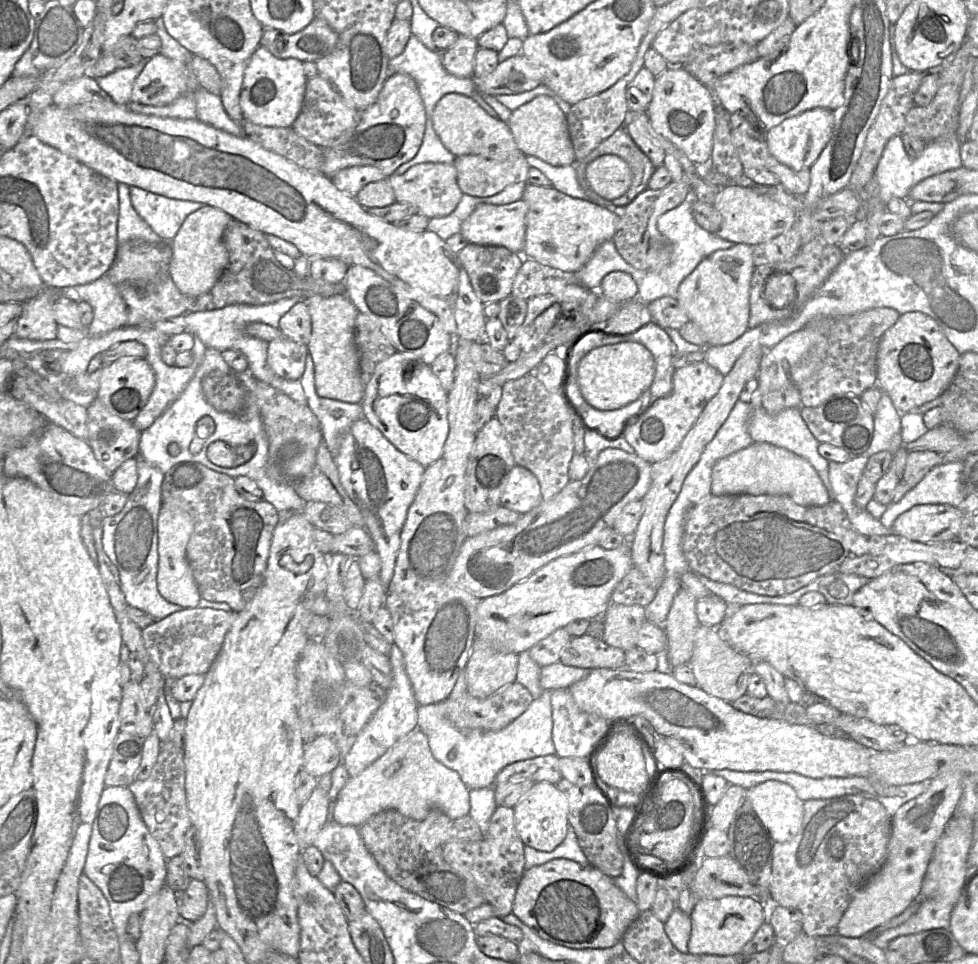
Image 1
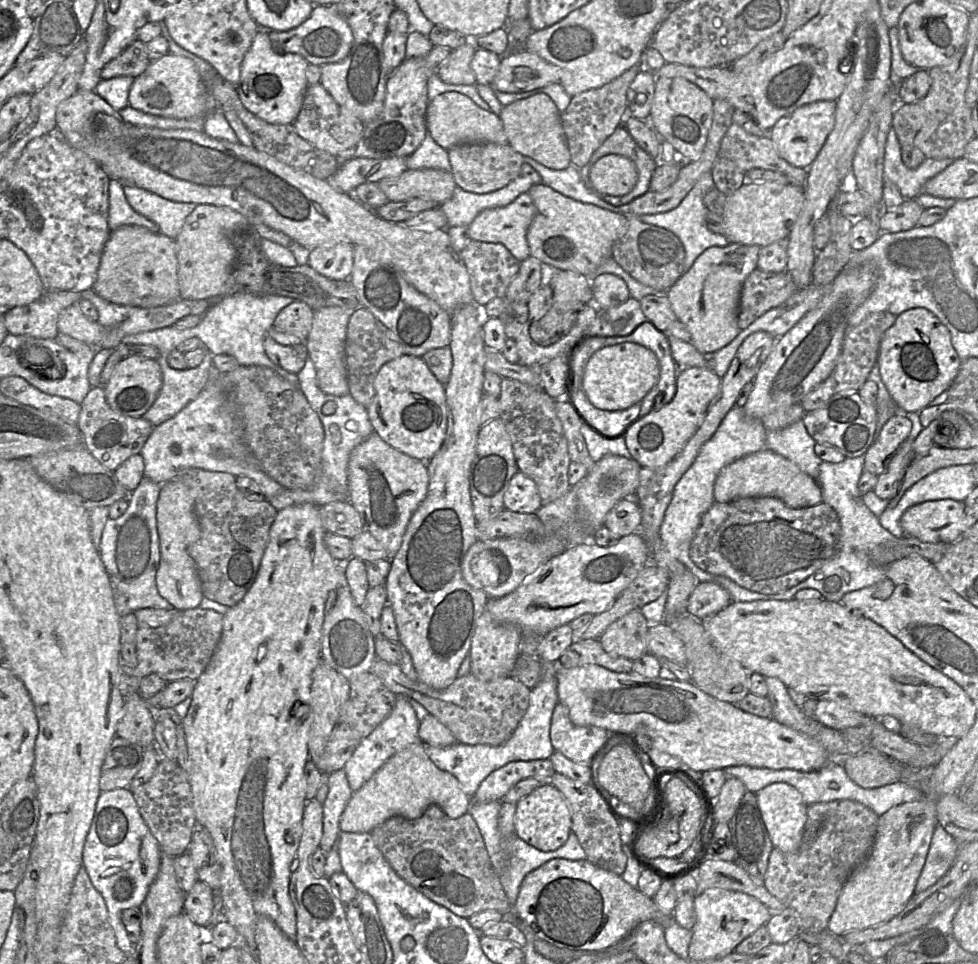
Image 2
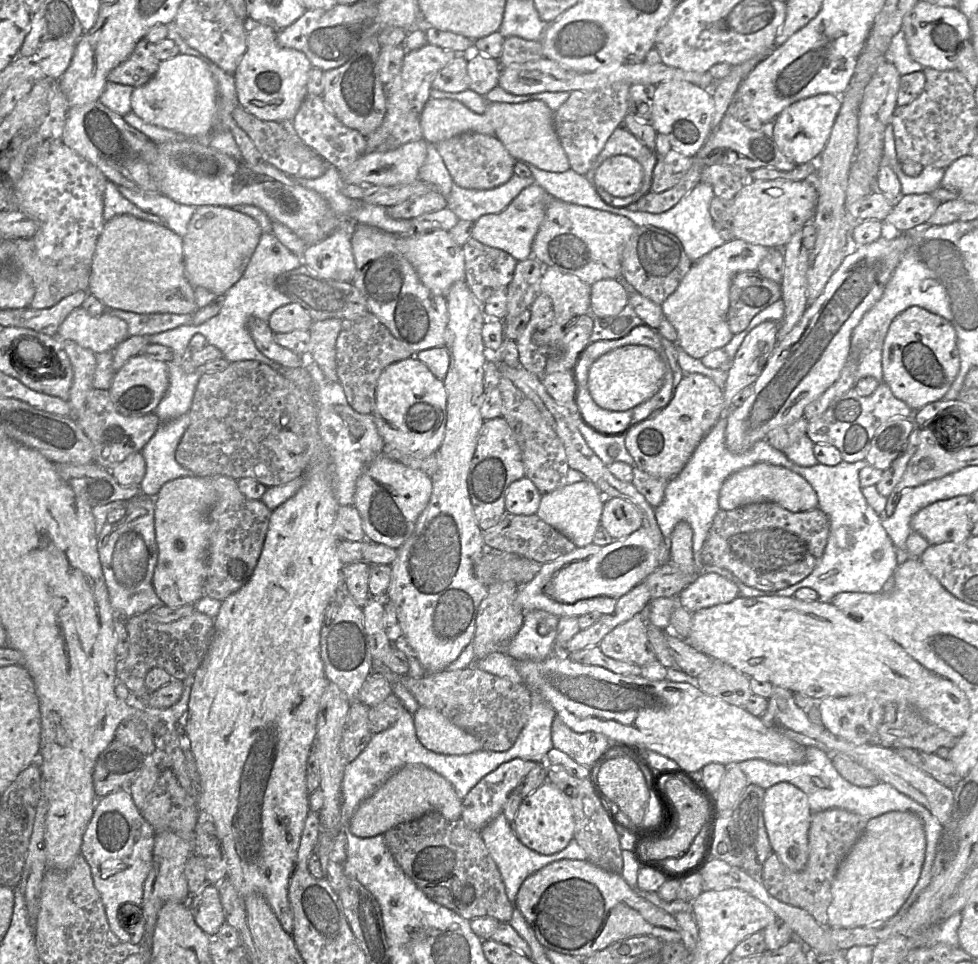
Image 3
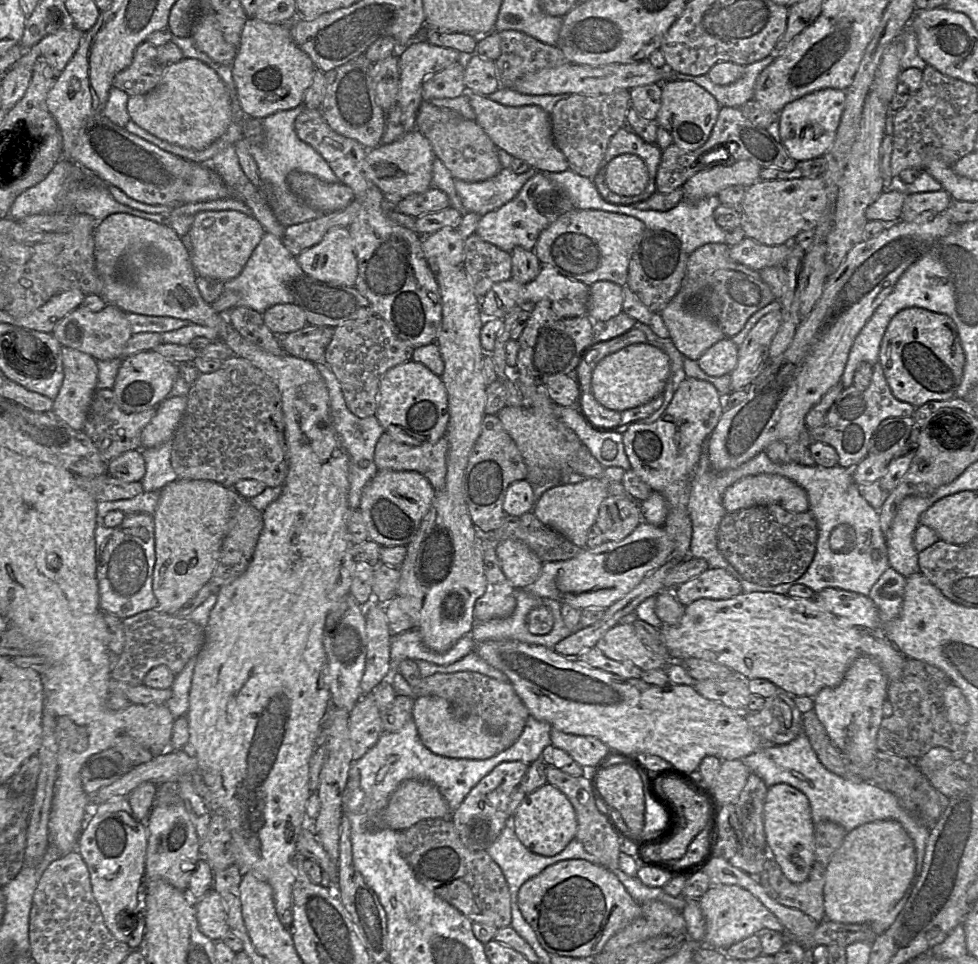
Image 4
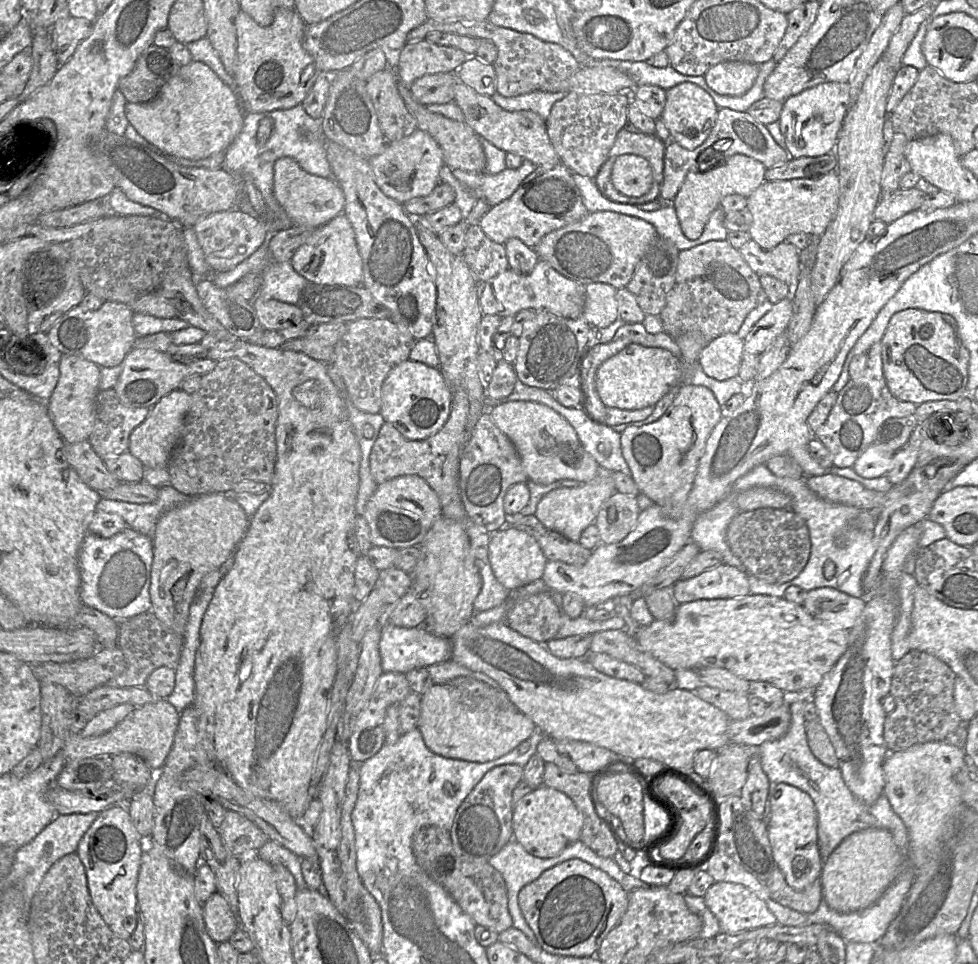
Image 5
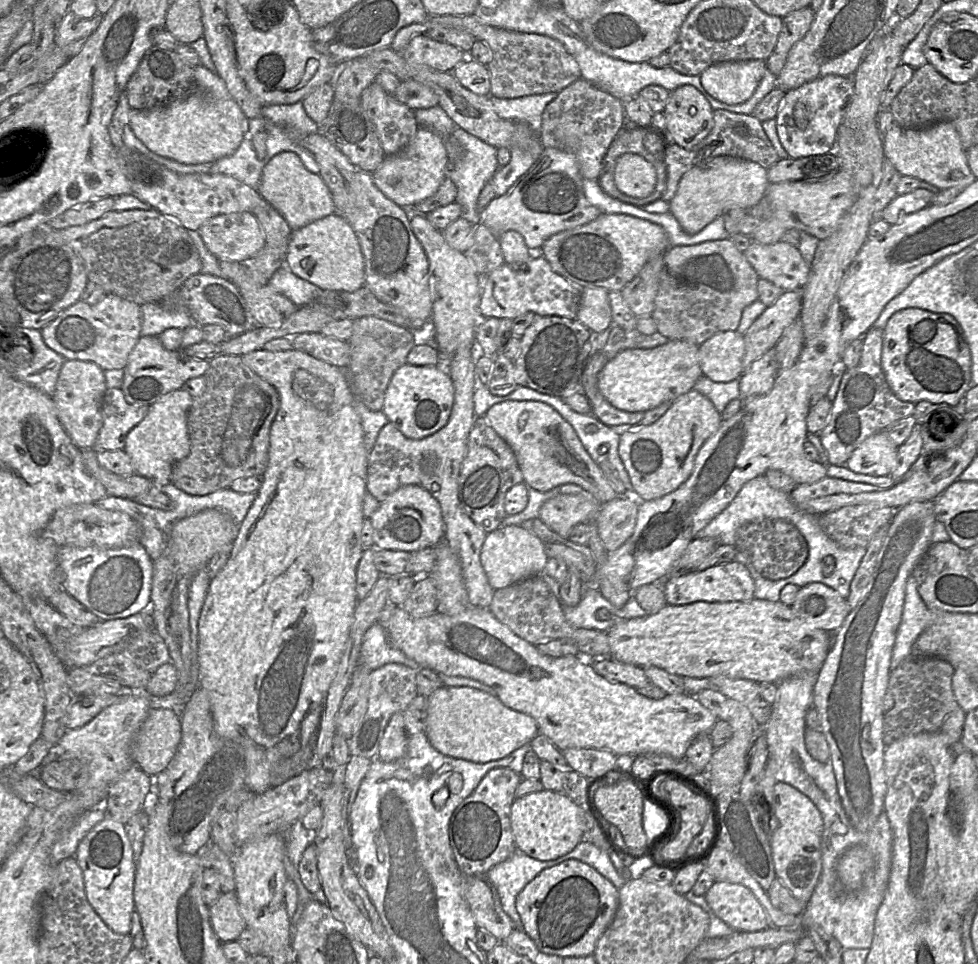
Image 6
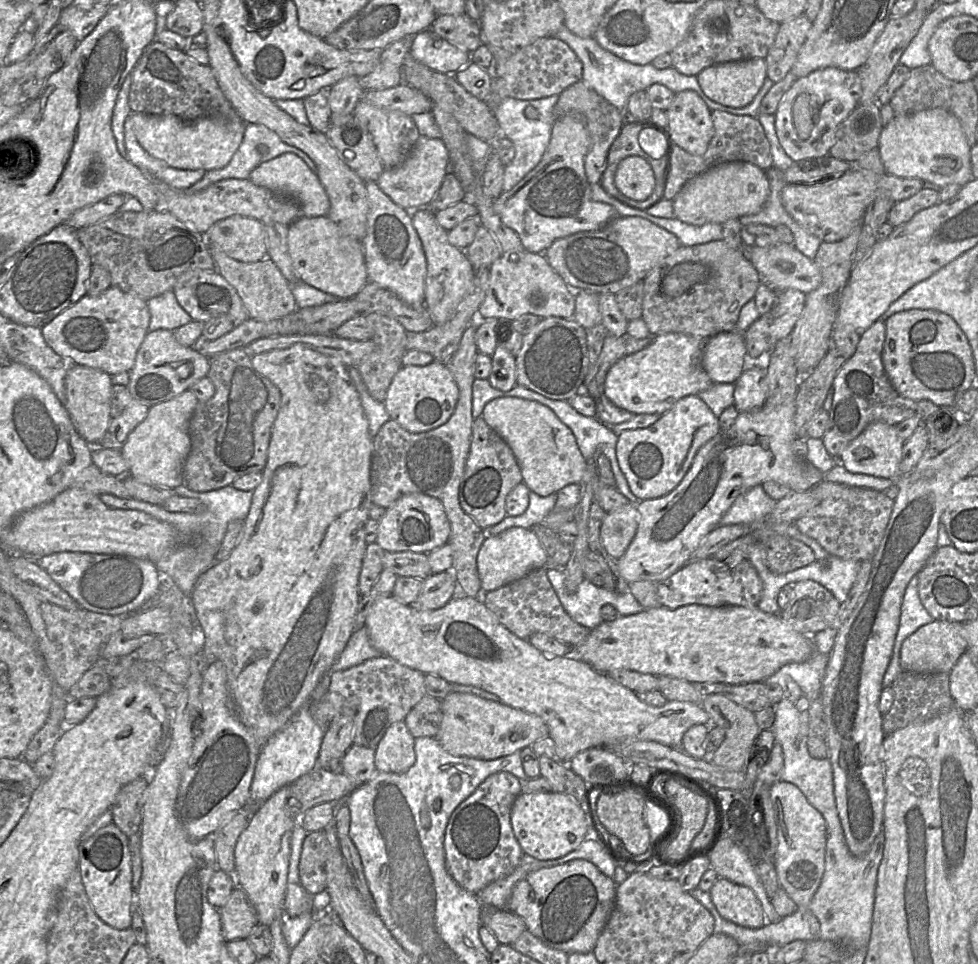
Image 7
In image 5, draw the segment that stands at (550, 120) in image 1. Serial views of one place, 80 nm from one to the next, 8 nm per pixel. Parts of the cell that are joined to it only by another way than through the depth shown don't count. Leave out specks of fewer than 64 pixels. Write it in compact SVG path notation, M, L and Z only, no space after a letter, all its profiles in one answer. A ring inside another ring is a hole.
M457 80L454 84L454 103L462 110L464 122L481 138L506 153L512 152L536 166L551 169L560 158L547 134L546 120L530 110L507 111L498 106L491 97L481 95Z

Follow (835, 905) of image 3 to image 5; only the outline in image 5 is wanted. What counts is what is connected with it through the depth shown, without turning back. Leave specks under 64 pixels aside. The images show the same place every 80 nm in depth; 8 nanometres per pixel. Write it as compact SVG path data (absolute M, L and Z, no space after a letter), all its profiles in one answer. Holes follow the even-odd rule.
M868 828L854 832L823 863L822 897L830 908L840 913L864 910L883 895L904 863L905 858L889 831Z

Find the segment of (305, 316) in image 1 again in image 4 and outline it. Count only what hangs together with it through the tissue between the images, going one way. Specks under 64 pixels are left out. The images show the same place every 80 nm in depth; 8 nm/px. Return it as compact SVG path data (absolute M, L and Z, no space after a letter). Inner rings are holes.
M295 303L275 304L269 307L262 317L275 335L286 335L307 325L303 310Z

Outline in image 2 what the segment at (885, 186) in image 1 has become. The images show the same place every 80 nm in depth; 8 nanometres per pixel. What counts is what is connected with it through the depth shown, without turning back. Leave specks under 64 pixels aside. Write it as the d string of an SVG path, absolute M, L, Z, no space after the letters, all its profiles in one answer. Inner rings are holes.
M894 128L888 133L884 155L884 180L895 184L904 199L915 199L926 182L944 171L954 159L925 158L916 168L907 168L901 158L901 145Z

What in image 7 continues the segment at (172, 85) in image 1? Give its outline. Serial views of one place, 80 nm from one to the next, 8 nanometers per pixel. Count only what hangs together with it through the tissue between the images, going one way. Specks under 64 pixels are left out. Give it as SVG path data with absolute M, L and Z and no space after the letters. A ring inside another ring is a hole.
M132 112L130 118L136 138L145 151L152 157L162 160L170 167L177 169L203 169L207 172L224 167L241 144L246 130L246 122L241 117L240 121L225 121L224 118L214 116L185 121L174 114L155 115Z

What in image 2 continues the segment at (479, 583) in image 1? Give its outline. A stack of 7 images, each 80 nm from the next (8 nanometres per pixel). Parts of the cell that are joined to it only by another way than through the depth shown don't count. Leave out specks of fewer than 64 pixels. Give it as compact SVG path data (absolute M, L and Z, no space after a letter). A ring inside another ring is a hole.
M606 455L596 461L586 476L571 487L578 501L575 520L559 530L544 534L487 541L478 539L462 559L461 572L464 580L473 588L484 591L489 598L510 594L553 557L562 554L569 547L591 541L592 535L604 526L607 513L617 502L636 496L641 469L636 460L618 455Z

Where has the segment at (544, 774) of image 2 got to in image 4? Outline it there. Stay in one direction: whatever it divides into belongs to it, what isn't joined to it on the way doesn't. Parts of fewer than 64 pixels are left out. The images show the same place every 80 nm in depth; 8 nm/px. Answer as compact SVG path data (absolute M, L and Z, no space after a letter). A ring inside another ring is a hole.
M519 761L502 762L482 778L452 813L451 820L462 842L471 850L487 850L510 823L508 805L513 789L519 785L528 766Z

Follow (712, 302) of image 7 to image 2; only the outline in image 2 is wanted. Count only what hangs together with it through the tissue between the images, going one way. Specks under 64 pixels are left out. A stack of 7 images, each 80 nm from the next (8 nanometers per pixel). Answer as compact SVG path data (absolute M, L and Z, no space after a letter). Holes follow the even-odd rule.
M755 268L742 286L739 328L746 329L767 311L782 305L796 291L797 287L786 270L773 273Z

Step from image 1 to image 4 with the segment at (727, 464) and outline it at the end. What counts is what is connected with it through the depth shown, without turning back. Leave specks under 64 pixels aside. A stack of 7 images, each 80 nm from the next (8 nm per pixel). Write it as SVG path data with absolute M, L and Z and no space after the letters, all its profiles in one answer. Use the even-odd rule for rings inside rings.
M781 475L746 476L730 485L723 495L728 512L756 505L777 504L789 512L808 511L808 497L803 488Z

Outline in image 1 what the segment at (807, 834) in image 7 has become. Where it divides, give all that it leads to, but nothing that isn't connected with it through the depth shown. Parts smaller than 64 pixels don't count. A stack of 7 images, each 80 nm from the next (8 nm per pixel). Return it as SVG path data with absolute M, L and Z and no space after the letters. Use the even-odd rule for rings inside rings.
M769 780L746 790L745 798L775 843L790 841L800 831L804 802L790 785Z

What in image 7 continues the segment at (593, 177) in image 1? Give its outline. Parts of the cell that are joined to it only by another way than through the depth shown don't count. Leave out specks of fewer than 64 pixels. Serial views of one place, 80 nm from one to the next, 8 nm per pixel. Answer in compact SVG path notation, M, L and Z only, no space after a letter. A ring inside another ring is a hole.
M628 156L618 165L615 184L620 192L632 200L648 198L656 180L651 165L641 156Z

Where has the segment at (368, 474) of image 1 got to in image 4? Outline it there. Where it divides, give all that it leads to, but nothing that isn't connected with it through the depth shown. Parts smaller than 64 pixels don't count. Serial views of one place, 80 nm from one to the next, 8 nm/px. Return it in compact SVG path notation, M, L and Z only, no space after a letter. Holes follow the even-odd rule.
M377 470L364 487L359 506L369 539L381 547L406 546L430 511L434 497L435 490L418 472Z

